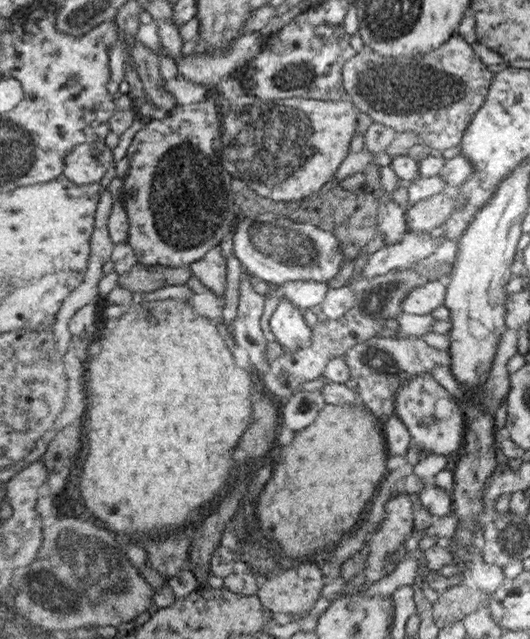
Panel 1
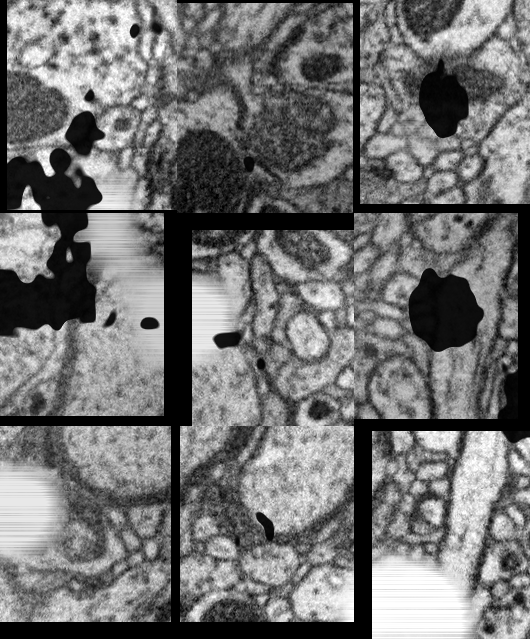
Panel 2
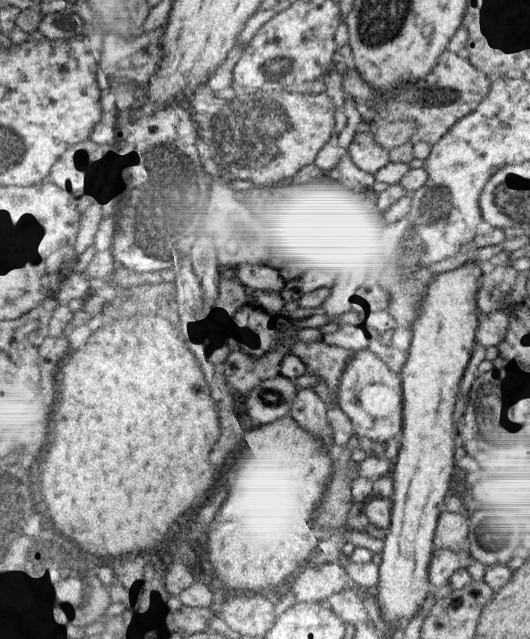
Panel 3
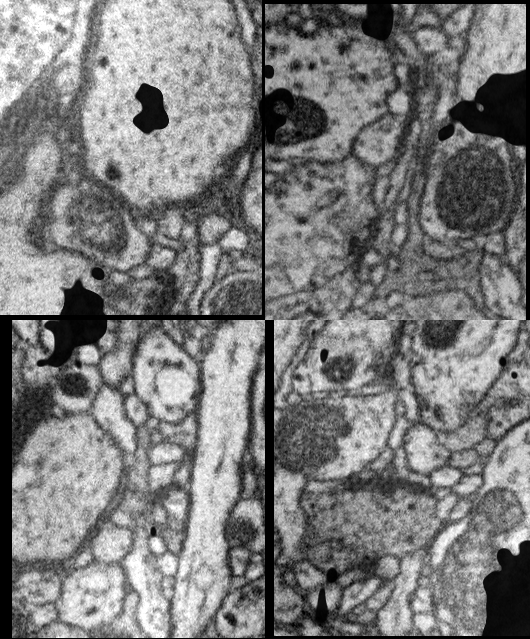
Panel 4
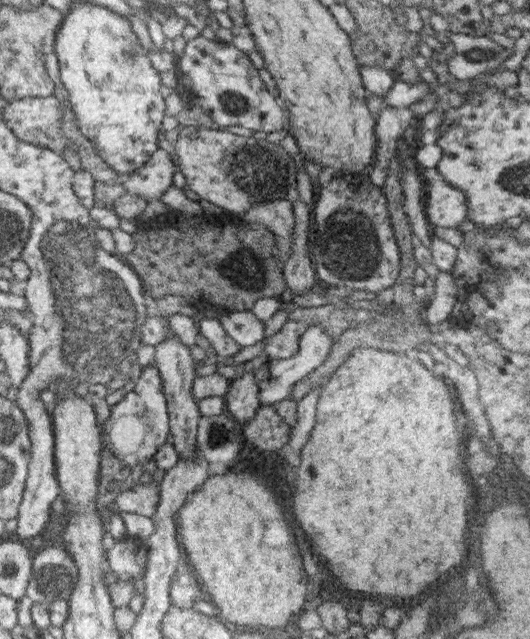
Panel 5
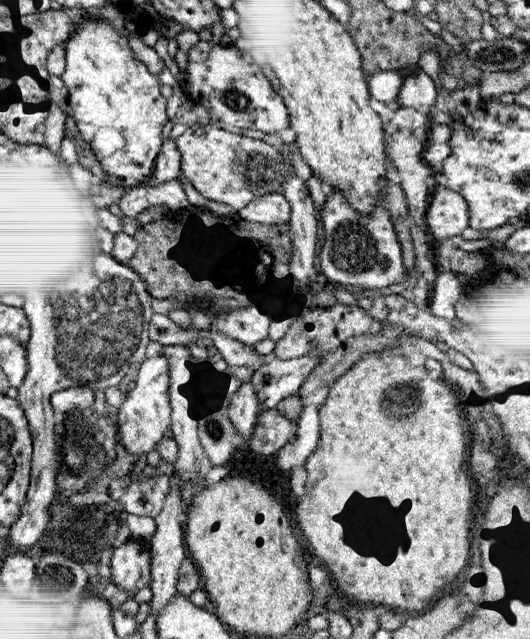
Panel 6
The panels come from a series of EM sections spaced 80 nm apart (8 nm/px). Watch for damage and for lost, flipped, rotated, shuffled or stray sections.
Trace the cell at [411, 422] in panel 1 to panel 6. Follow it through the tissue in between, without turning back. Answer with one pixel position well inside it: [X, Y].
[141, 419]

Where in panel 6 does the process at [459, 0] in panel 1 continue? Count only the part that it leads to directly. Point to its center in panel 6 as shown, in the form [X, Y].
[117, 105]

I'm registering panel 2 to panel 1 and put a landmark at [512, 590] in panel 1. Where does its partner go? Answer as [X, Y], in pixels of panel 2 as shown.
[506, 604]

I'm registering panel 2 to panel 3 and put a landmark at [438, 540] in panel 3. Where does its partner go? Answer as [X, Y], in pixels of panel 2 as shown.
[487, 543]

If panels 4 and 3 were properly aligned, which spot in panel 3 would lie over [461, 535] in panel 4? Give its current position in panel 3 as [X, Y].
[398, 230]

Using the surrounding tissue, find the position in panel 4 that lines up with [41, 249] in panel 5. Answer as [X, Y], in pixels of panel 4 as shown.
[525, 519]

